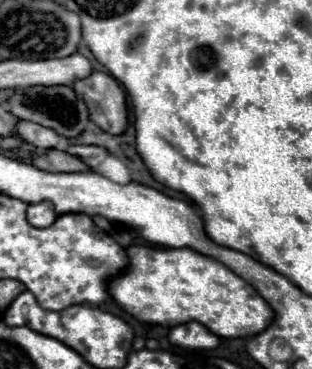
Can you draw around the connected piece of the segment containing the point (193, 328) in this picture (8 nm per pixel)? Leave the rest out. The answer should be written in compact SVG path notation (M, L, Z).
M190 321L184 325L178 325L168 335L170 343L186 349L216 349L220 345L220 337L210 333L202 323Z

